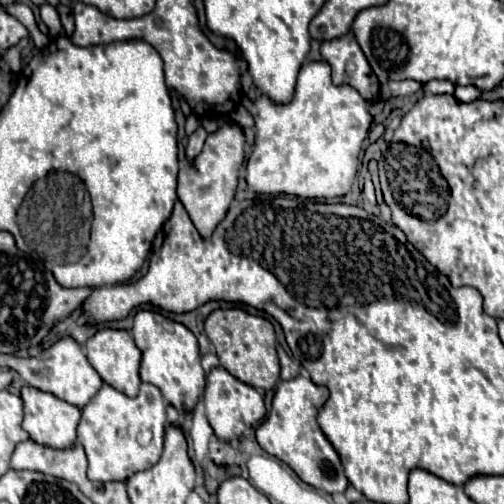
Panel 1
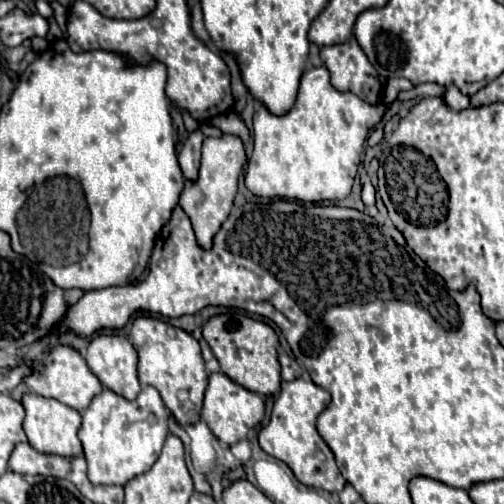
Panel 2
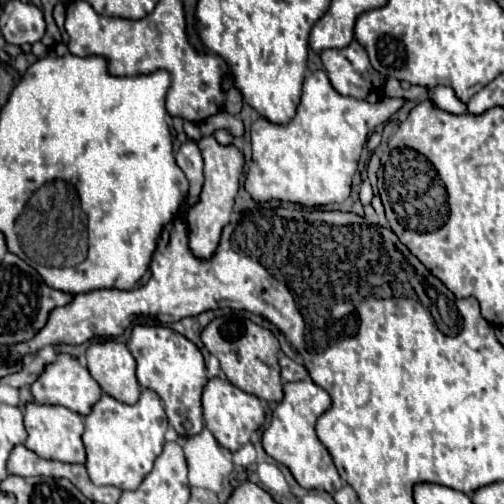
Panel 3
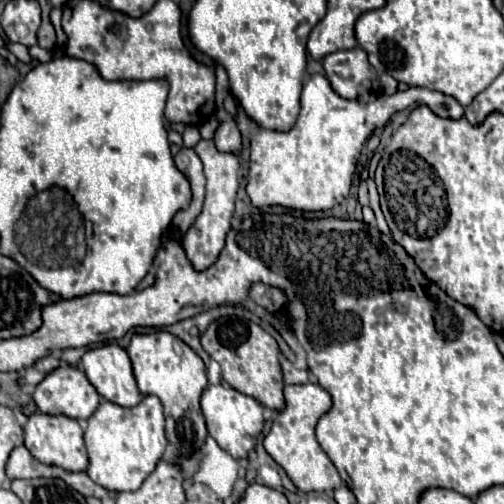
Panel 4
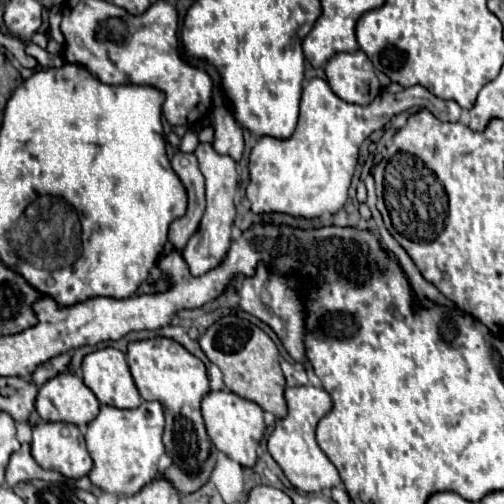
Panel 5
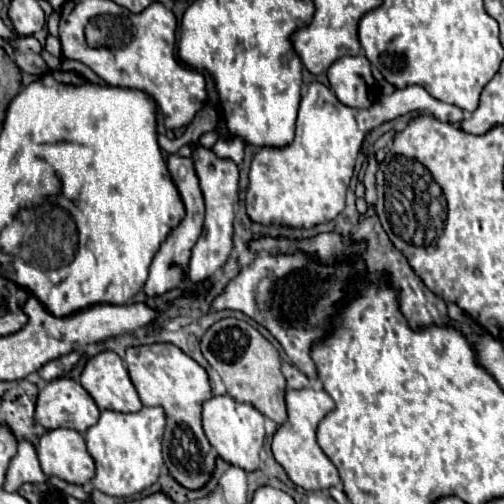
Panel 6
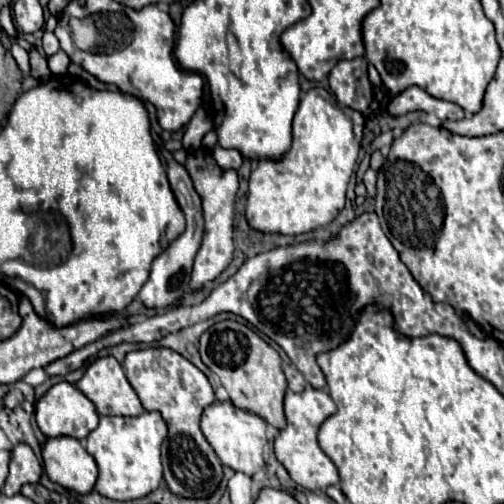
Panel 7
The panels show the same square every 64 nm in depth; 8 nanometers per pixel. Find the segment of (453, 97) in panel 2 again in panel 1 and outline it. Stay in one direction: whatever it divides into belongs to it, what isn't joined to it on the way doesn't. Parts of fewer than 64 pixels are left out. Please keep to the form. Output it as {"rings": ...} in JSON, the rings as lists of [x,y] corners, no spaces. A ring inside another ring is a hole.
{"rings":[[[468,84],[468,86],[456,86],[456,90],[454,90],[454,96],[456,96],[458,100],[464,100],[464,102],[478,100],[480,94],[482,94],[482,90],[476,88],[476,86],[472,86],[472,84]]]}

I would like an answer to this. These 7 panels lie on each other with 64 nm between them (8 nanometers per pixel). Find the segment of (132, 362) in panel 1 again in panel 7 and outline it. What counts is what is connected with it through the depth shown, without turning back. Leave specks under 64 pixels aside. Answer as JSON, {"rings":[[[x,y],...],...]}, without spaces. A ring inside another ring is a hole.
{"rings":[[[114,356],[96,358],[76,386],[94,402],[98,414],[138,416],[144,412],[122,364]]]}

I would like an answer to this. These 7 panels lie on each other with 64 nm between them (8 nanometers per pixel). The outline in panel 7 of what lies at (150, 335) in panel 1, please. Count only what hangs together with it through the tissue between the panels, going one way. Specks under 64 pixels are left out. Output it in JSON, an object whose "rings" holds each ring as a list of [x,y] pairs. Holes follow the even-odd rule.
{"rings":[[[172,348],[132,350],[122,366],[144,410],[158,410],[168,426],[168,436],[162,442],[162,464],[170,490],[188,498],[210,496],[222,480],[222,462],[200,430],[202,410],[216,400],[206,374]]]}

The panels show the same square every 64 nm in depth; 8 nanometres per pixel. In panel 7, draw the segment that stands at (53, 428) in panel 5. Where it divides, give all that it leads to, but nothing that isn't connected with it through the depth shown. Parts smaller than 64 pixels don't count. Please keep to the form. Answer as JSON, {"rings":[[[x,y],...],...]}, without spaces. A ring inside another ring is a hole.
{"rings":[[[72,436],[48,438],[42,446],[44,470],[52,482],[58,482],[78,494],[94,488],[98,468],[94,458]]]}

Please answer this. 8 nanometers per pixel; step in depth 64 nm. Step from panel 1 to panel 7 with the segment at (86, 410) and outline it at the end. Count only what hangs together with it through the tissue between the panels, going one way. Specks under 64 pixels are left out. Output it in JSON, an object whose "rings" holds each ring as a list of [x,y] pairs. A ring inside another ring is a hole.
{"rings":[[[142,412],[140,416],[100,416],[100,424],[86,438],[86,450],[98,464],[94,488],[112,500],[142,498],[162,484],[160,444],[168,428],[160,412]]]}

